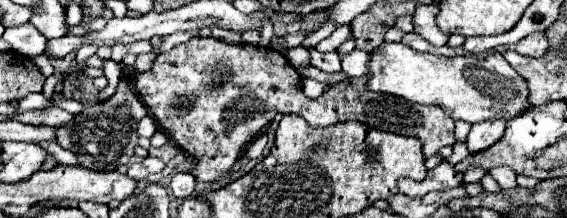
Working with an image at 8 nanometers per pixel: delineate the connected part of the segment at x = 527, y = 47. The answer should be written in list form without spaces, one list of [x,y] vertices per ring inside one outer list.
[[[533,32],[529,34],[527,38],[519,40],[517,44],[509,46],[511,50],[515,50],[517,54],[523,54],[523,56],[531,56],[531,58],[539,58],[545,54],[547,50],[547,38],[545,38],[545,32]]]

